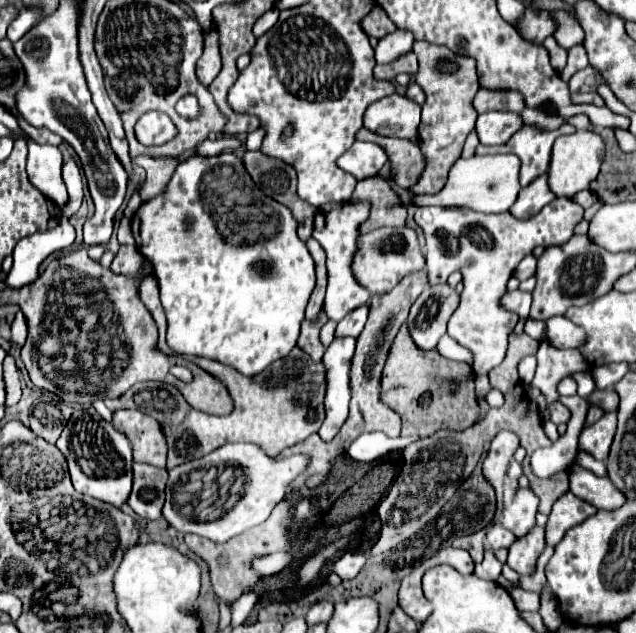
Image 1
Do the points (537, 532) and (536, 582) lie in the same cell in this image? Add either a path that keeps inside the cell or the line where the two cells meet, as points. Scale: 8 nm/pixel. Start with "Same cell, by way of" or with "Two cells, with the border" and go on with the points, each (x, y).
Two cells, with the border (519, 576), (529, 575), (533, 573), (538, 557), (540, 557), (540, 555), (544, 552), (544, 549), (547, 546)

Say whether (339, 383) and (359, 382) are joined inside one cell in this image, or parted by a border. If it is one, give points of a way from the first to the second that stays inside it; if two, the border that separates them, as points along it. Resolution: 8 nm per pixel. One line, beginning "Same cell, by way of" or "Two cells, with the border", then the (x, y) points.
Two cells, with the border (319, 432), (320, 437), (324, 441), (331, 441), (339, 433), (339, 430), (348, 418), (349, 402), (351, 401), (350, 369), (355, 353), (355, 338)

